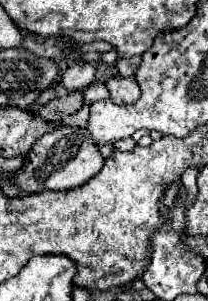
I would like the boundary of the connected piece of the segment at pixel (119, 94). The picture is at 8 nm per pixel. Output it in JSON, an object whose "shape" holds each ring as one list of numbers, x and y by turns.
{"shape":[[111,77,105,85,111,93,111,101,117,105,133,105,141,95,135,77]]}

